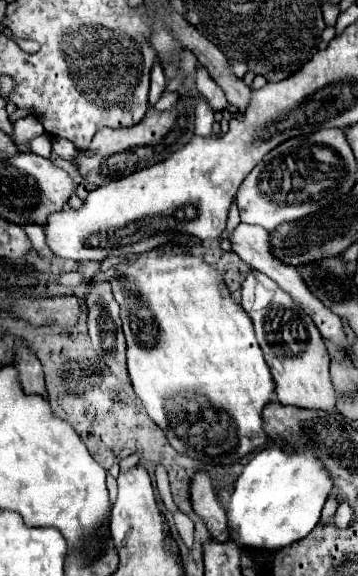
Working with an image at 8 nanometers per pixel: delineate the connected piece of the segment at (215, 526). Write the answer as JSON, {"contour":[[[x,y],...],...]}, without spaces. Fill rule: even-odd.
{"contour":[[[197,471],[191,477],[189,495],[191,495],[193,511],[203,519],[211,537],[219,543],[225,543],[227,541],[227,533],[225,533],[227,531],[227,515],[225,515],[225,509],[217,503],[209,473]]]}

